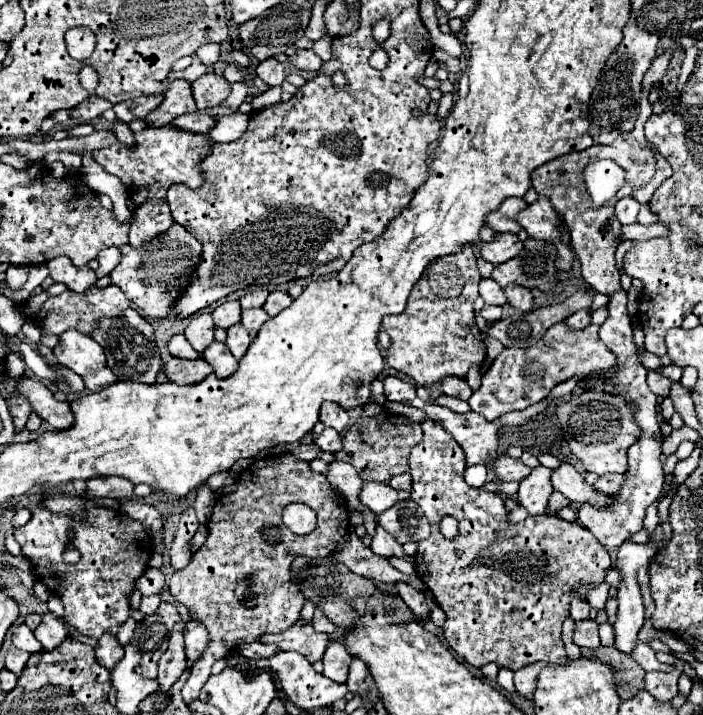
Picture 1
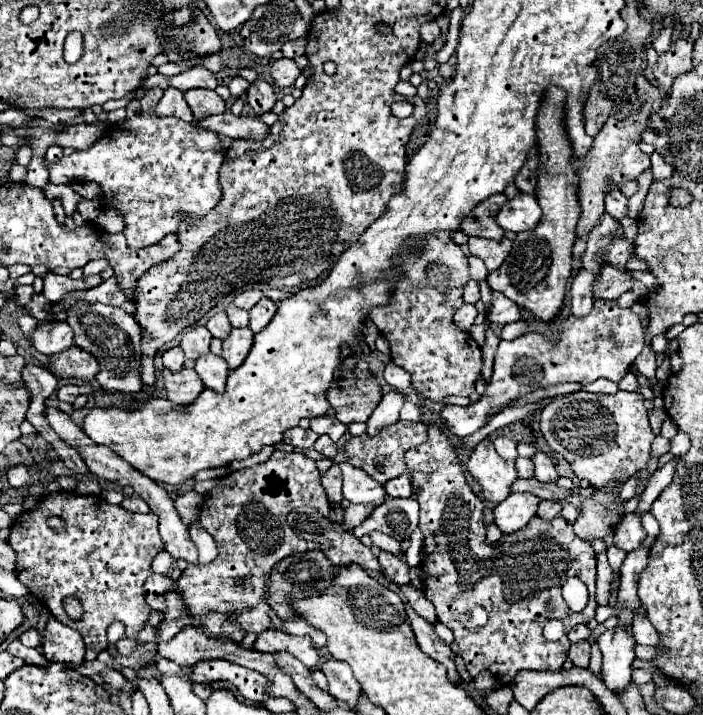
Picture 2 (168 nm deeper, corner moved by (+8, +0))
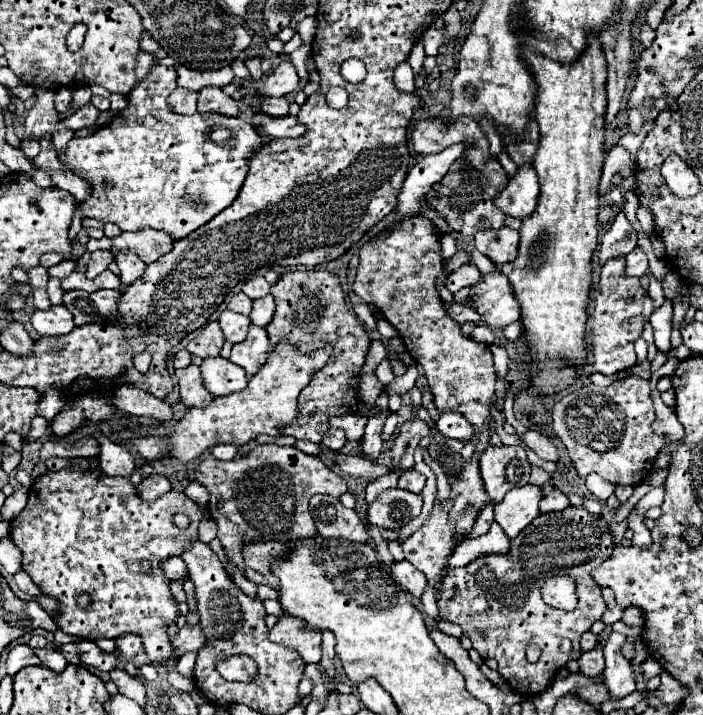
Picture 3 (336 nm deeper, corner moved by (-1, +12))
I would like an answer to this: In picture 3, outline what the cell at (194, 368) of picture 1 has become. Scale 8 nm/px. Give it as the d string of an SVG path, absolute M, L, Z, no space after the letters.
M189 364L187 368L175 370L177 378L179 378L179 388L181 388L181 402L189 408L201 408L207 406L213 396L203 388L203 378L199 372L199 366Z

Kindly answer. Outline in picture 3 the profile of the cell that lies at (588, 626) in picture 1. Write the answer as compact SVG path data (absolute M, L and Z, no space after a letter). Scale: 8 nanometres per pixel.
M593 650L593 652L585 652L579 658L579 666L581 666L581 674L587 678L601 678L603 670L605 670L605 658L601 650Z

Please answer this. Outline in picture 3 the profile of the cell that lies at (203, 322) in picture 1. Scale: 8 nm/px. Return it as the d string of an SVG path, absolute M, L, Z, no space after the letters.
M209 322L205 324L199 334L187 344L187 350L199 358L211 358L217 356L221 352L223 346L223 336L221 336L221 328L219 322Z

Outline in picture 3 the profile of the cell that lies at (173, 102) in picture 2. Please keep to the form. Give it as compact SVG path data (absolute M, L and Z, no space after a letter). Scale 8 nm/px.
M175 88L169 94L167 104L177 114L195 114L197 112L197 92L191 92L185 88Z

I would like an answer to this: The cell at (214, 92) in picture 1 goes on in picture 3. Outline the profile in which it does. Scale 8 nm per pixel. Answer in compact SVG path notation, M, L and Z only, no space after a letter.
M203 88L199 92L197 112L219 112L225 116L237 116L237 102L223 94L221 88Z

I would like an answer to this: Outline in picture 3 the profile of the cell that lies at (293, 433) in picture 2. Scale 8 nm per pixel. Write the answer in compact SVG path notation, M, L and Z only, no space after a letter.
M307 268L289 270L279 276L277 284L271 286L271 294L277 304L275 316L265 328L271 348L275 348L281 338L287 338L289 344L293 344L299 352L313 352L313 348L321 348L321 344L329 344L333 348L325 368L313 374L309 386L301 390L297 418L289 424L281 424L281 434L321 444L329 416L357 414L359 410L361 400L357 392L371 340L365 326L349 312L339 276L333 272Z

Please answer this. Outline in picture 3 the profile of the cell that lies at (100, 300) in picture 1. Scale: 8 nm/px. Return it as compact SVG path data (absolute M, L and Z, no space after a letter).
M127 252L127 254L117 254L115 256L115 262L121 270L121 282L123 284L133 284L143 272L145 272L145 262L141 262L141 258L133 252Z

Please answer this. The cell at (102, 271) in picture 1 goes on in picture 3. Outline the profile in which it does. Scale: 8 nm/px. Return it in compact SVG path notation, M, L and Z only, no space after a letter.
M97 250L97 252L91 252L91 262L87 266L87 272L85 276L87 278L95 278L99 276L101 272L105 272L109 268L109 264L113 262L113 254L109 250Z

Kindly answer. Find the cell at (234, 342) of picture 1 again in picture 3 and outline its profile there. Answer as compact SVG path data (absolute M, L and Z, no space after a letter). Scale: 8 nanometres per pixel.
M251 326L247 340L233 346L229 360L241 366L247 372L247 376L253 376L259 372L261 364L265 364L265 356L269 354L269 350L271 350L271 344L265 328Z

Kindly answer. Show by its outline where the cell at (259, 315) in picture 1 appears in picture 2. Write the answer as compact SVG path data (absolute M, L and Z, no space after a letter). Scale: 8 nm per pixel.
M230 304L230 306L226 308L226 314L228 314L232 326L236 326L236 328L244 328L244 326L248 326L248 312L246 312L246 310L236 308L234 304Z

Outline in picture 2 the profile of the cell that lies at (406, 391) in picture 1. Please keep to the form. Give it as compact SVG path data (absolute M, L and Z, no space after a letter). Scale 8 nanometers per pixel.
M390 390L386 394L382 394L382 400L378 402L378 406L374 408L372 416L368 418L368 434L374 436L376 432L380 432L382 428L396 424L398 422L398 412L404 404L404 394L398 390Z

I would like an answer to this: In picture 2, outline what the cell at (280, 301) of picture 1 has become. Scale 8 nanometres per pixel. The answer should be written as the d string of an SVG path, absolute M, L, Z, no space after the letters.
M260 298L260 302L250 310L250 330L252 332L260 332L260 328L264 328L272 316L276 314L276 302L270 298Z

